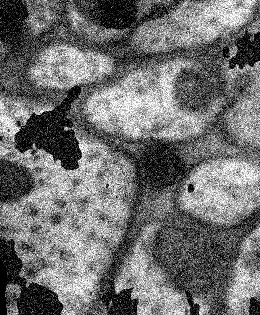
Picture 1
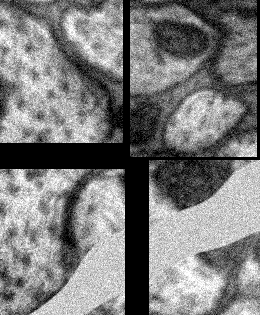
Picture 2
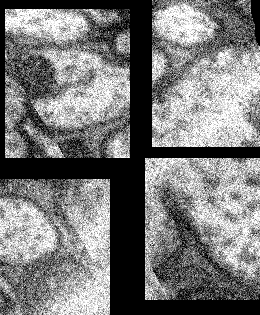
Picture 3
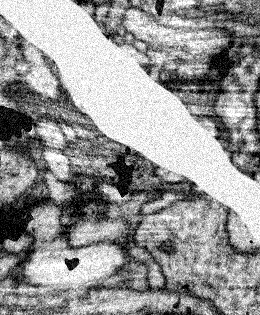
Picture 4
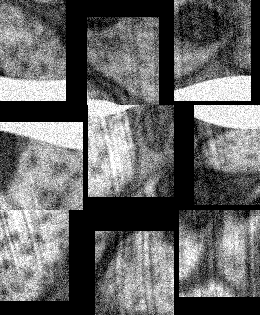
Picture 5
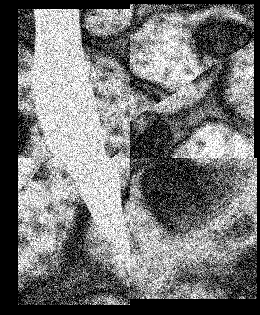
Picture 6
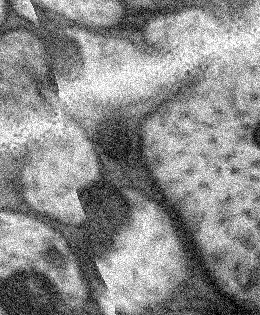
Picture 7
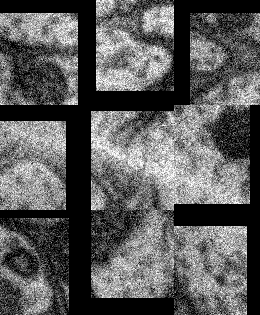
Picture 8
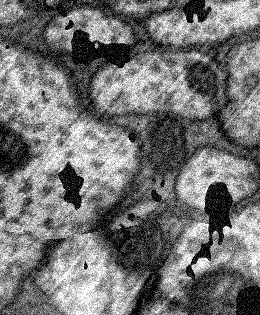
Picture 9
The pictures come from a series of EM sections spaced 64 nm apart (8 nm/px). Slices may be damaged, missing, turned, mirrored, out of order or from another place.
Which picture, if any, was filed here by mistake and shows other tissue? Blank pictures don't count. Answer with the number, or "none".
4

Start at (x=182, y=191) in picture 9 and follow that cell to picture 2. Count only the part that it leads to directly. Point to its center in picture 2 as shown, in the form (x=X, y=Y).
(x=202, y=118)

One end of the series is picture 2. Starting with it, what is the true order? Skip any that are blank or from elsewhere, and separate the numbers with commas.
2, 6, 5, 8, 3, 7, 1, 9

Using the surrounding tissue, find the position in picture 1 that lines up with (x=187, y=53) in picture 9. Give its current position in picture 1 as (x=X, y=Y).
(x=171, y=61)

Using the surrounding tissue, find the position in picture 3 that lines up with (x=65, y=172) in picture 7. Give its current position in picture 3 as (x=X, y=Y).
(x=15, y=217)

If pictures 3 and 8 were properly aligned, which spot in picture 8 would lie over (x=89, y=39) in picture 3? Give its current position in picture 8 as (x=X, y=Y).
(x=120, y=15)

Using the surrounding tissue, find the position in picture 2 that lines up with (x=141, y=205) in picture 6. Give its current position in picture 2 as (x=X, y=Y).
(x=156, y=198)

